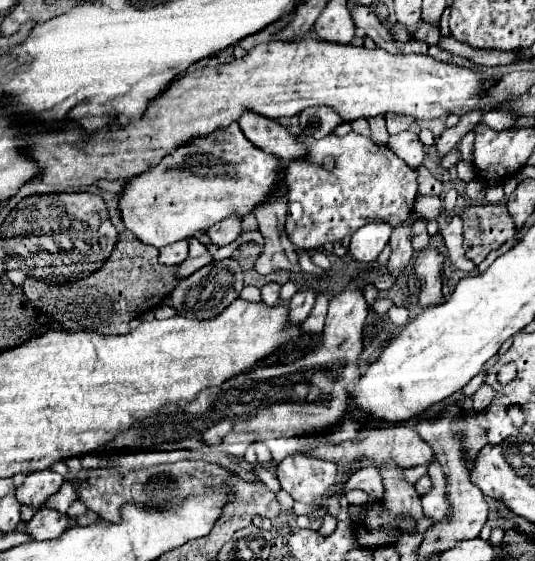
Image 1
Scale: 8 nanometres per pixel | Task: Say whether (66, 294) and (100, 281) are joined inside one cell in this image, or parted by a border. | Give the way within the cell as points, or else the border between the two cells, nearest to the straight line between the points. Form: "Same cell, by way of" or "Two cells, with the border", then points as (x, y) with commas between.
Same cell, by way of (84, 285)

